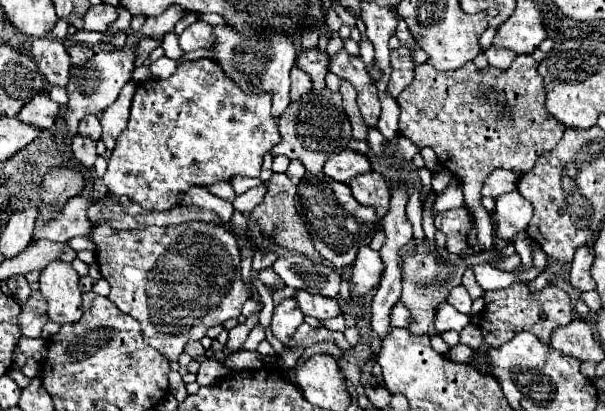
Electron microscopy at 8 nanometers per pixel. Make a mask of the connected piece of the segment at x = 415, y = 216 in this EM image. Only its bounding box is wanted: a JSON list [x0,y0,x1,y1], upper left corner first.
[406,191,425,244]

